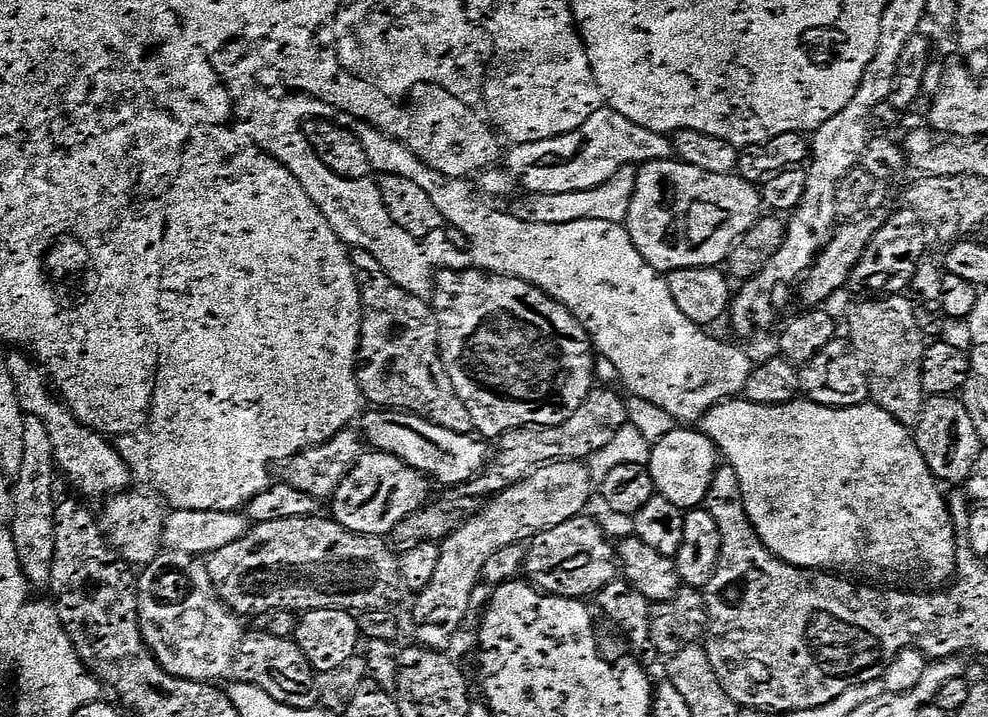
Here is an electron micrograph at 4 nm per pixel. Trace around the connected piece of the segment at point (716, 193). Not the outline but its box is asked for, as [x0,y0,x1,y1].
[626,158,762,274]

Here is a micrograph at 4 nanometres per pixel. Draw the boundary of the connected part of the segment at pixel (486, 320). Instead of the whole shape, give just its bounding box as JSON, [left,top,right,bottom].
[430,270,594,438]

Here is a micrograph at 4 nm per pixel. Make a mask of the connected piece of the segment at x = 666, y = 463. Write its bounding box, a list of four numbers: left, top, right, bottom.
[646,427,718,510]

